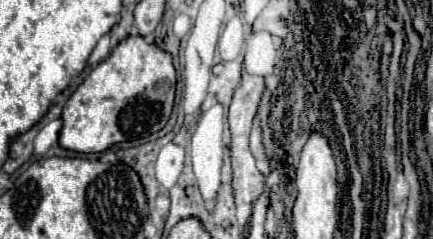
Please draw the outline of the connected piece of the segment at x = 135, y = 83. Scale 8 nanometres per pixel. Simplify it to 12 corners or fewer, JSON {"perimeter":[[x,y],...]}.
{"perimeter":[[123,38],[63,108],[59,144],[103,152],[159,132],[167,50]]}

